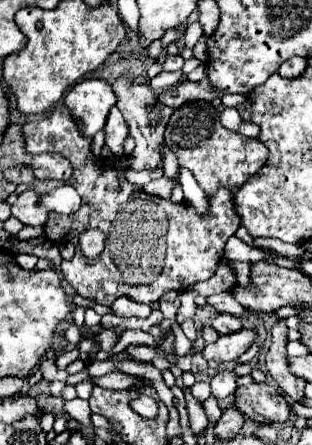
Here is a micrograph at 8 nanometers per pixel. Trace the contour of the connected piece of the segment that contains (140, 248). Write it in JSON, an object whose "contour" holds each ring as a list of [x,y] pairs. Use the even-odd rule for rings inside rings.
{"contour":[[[59,104],[49,114],[23,124],[25,148],[29,154],[55,152],[73,164],[69,182],[43,180],[35,182],[37,190],[51,192],[63,184],[73,184],[81,196],[79,212],[69,216],[51,212],[51,230],[47,236],[67,236],[77,246],[75,256],[61,264],[65,280],[75,286],[79,296],[93,298],[99,304],[113,304],[117,296],[129,296],[135,302],[155,302],[165,290],[189,290],[195,282],[215,274],[223,256],[225,242],[239,228],[239,214],[233,208],[233,190],[219,188],[211,196],[207,214],[197,214],[191,204],[173,204],[159,196],[143,192],[139,186],[125,182],[127,170],[103,164],[91,152],[93,138],[79,132],[77,120]],[[87,228],[105,232],[105,248],[97,258],[87,258],[79,250],[79,234]]]}

